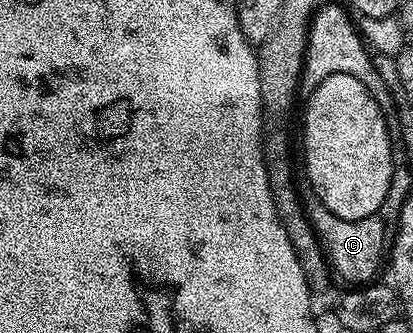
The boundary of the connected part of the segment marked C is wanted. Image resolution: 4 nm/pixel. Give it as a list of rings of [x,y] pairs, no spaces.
[[[314,195],[303,198],[304,212],[308,214],[309,223],[312,225],[324,254],[335,276],[341,277],[344,281],[352,281],[353,286],[360,287],[371,282],[372,277],[380,269],[382,253],[386,251],[388,239],[388,227],[379,214],[367,216],[366,219],[346,220],[338,219]]]

